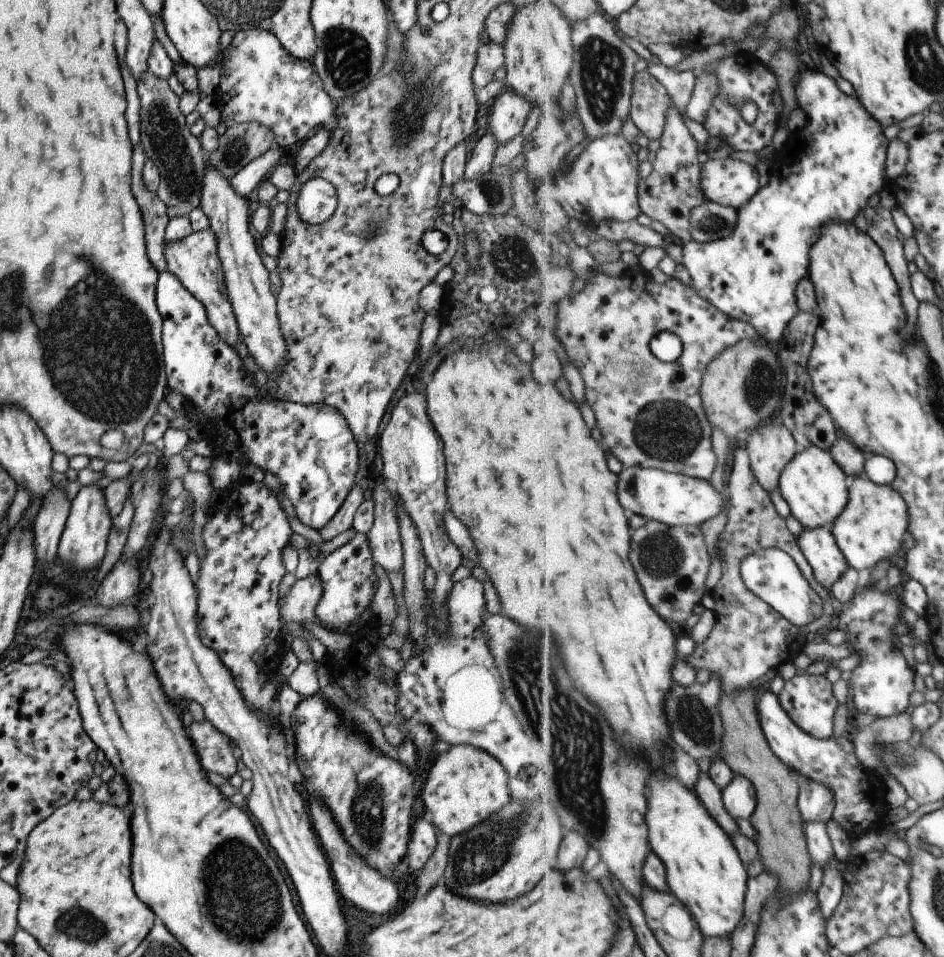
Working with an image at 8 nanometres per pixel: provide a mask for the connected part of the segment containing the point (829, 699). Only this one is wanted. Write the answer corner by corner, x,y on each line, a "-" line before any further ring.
798,672
785,683
780,699
793,722
796,722
797,726
800,726
806,733
818,739
828,739
833,736
835,714
837,714
840,702
833,691
833,684
827,680
825,675

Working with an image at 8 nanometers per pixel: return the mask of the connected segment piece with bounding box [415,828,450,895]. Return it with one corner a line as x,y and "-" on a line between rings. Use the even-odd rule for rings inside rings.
436,828
436,843
433,852
429,855
425,866
418,872
415,884
418,894
423,895
433,885
441,881
447,862
448,844
450,837

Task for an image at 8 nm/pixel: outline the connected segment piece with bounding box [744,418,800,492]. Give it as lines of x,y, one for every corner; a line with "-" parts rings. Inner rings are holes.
780,418
774,419
773,422
766,422
763,426
758,426
753,430
753,434
749,433
749,442
744,445
749,451
752,469
757,480
769,492
779,488
781,475
800,451
792,430
789,430
789,427
785,426

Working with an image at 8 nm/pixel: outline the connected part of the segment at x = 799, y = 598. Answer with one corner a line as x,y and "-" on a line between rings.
778,548
761,549
742,562
742,575
745,584
758,597
768,602
777,613
789,618
795,626
807,625
808,580
790,554

